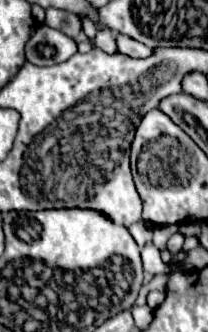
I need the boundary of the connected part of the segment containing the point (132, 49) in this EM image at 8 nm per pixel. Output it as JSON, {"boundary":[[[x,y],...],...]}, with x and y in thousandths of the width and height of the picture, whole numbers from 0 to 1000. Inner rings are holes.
{"boundary":[[[563,105],[553,123],[563,123],[563,154],[572,154],[572,160],[601,160],[601,166],[620,166],[620,172],[707,172],[707,166],[726,160],[716,142],[678,136],[668,123],[639,123],[630,111]]]}

